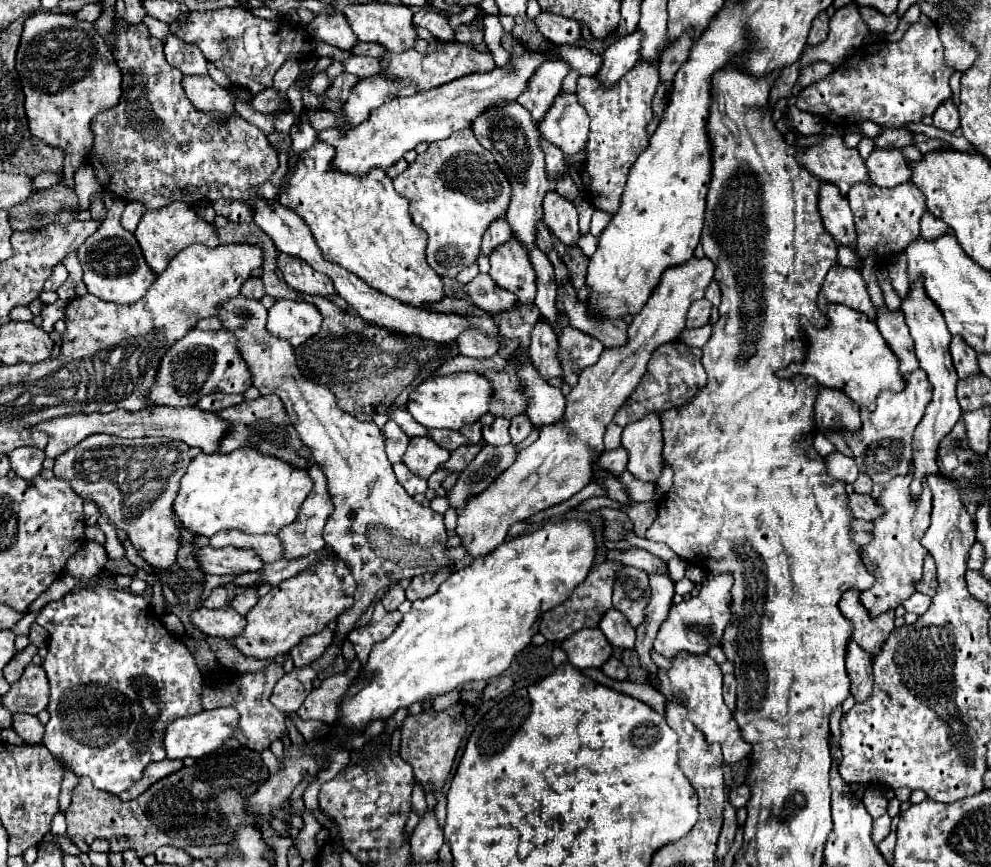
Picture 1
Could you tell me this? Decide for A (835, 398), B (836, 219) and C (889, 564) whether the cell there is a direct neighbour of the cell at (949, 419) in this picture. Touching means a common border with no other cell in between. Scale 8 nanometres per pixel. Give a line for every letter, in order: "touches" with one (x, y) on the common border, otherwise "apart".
A: apart
B: apart
C: touches (911, 490)

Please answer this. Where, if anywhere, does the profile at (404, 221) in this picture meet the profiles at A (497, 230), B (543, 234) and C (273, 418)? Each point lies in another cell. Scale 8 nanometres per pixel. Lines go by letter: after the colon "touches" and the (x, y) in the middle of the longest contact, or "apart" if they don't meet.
A: apart
B: apart
C: apart

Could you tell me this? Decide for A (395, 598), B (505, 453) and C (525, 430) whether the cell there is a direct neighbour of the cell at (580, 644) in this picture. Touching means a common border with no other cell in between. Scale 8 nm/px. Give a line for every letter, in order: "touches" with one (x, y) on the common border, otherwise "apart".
A: apart
B: apart
C: apart

